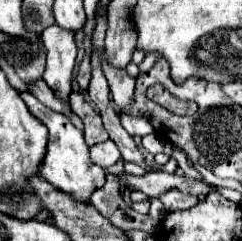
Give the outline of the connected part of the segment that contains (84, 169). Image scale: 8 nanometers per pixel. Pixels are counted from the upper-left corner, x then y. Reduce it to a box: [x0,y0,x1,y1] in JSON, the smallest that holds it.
[21,91,105,203]

